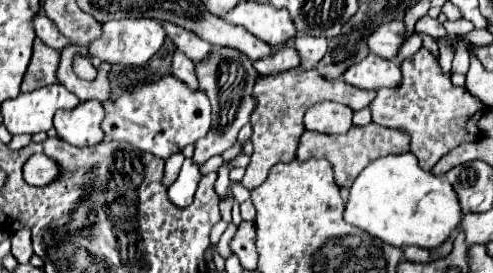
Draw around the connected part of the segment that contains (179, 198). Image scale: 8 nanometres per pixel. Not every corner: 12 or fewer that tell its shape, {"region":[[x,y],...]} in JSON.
{"region":[[185,158],[169,198],[179,208],[193,202],[199,166]]}

